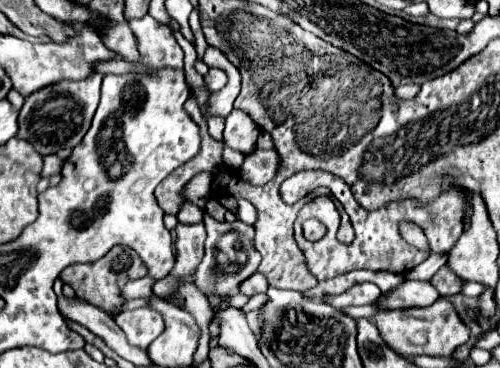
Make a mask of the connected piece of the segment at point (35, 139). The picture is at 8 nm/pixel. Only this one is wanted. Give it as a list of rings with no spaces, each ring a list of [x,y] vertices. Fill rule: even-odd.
[[[91,74],[85,80],[61,80],[57,84],[49,84],[39,88],[37,92],[25,98],[25,104],[19,112],[19,132],[17,136],[31,142],[35,150],[43,156],[55,154],[61,148],[77,146],[85,132],[89,130],[91,118],[99,104],[99,88],[103,74]]]

